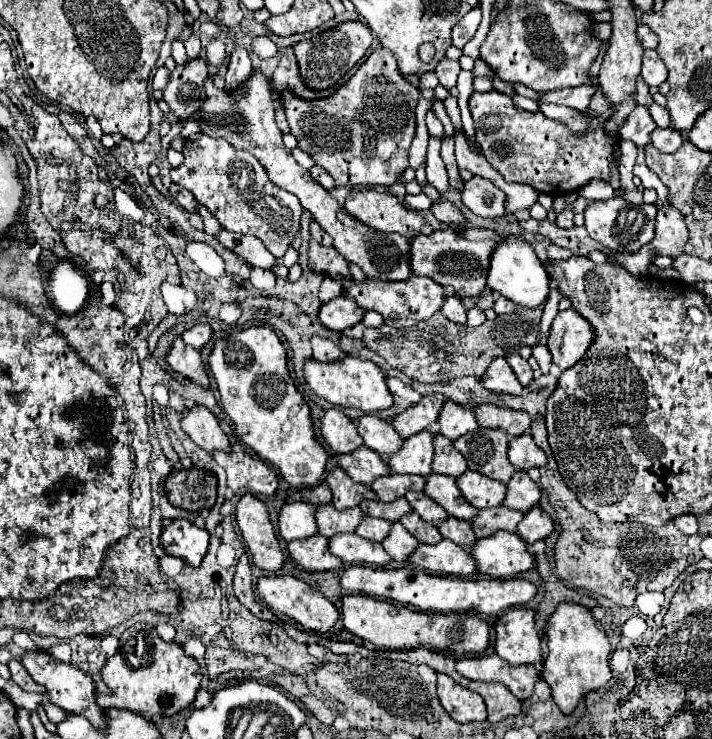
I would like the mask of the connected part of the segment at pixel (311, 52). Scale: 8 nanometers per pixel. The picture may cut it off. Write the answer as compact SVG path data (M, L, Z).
M347 21L347 23L341 23L337 27L331 27L323 33L319 33L319 35L307 39L307 41L295 43L293 51L295 51L295 57L297 57L299 75L301 75L303 83L309 89L315 89L315 91L323 91L323 89L333 87L367 53L371 41L373 41L373 35L371 35L371 31L365 23Z

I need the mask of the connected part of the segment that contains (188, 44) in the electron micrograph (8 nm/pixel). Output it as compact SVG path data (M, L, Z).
M191 35L191 37L185 41L185 49L187 49L187 57L189 57L189 59L199 57L199 53L201 53L201 39L199 39L197 35Z

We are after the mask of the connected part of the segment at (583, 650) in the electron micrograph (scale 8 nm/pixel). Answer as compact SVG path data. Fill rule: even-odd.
M561 603L557 611L551 615L545 627L547 635L547 657L543 661L541 677L551 687L553 701L563 711L563 715L571 715L579 701L589 693L595 691L611 679L611 667L609 667L609 653L611 643L605 631L597 627L597 621L593 619L591 611L581 605L573 603Z

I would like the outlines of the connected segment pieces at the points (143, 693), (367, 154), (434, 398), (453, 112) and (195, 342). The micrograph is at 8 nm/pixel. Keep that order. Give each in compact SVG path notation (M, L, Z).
M135 623L125 629L119 637L119 649L107 659L103 671L103 681L113 691L113 695L97 696L96 702L102 709L115 707L141 713L147 719L171 717L187 709L201 683L199 663L185 655L177 643L163 641L149 623Z
M377 47L357 73L329 99L303 101L293 93L283 93L283 109L291 125L291 133L299 139L299 149L309 153L313 161L329 171L335 185L393 185L409 167L409 147L415 137L415 107L419 89L405 81L397 69L397 61L389 49Z
M431 393L431 395L425 395L417 405L409 407L407 411L399 413L395 419L393 419L393 427L395 431L407 439L415 433L421 433L425 431L431 423L435 423L439 419L439 413L441 413L441 407L443 403L447 401L445 395L441 393Z
M447 97L445 99L445 109L447 109L447 115L451 117L451 121L453 121L453 125L455 127L459 127L463 133L465 133L465 129L463 129L463 123L461 123L461 115L459 115L459 107L457 107L457 97Z
M197 323L195 327L191 327L183 333L183 341L201 351L211 341L211 325L209 323Z

